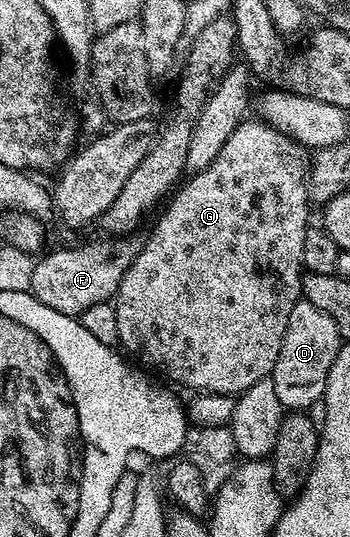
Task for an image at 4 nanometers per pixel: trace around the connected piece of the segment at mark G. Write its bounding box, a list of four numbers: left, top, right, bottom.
[114,120,310,396]

